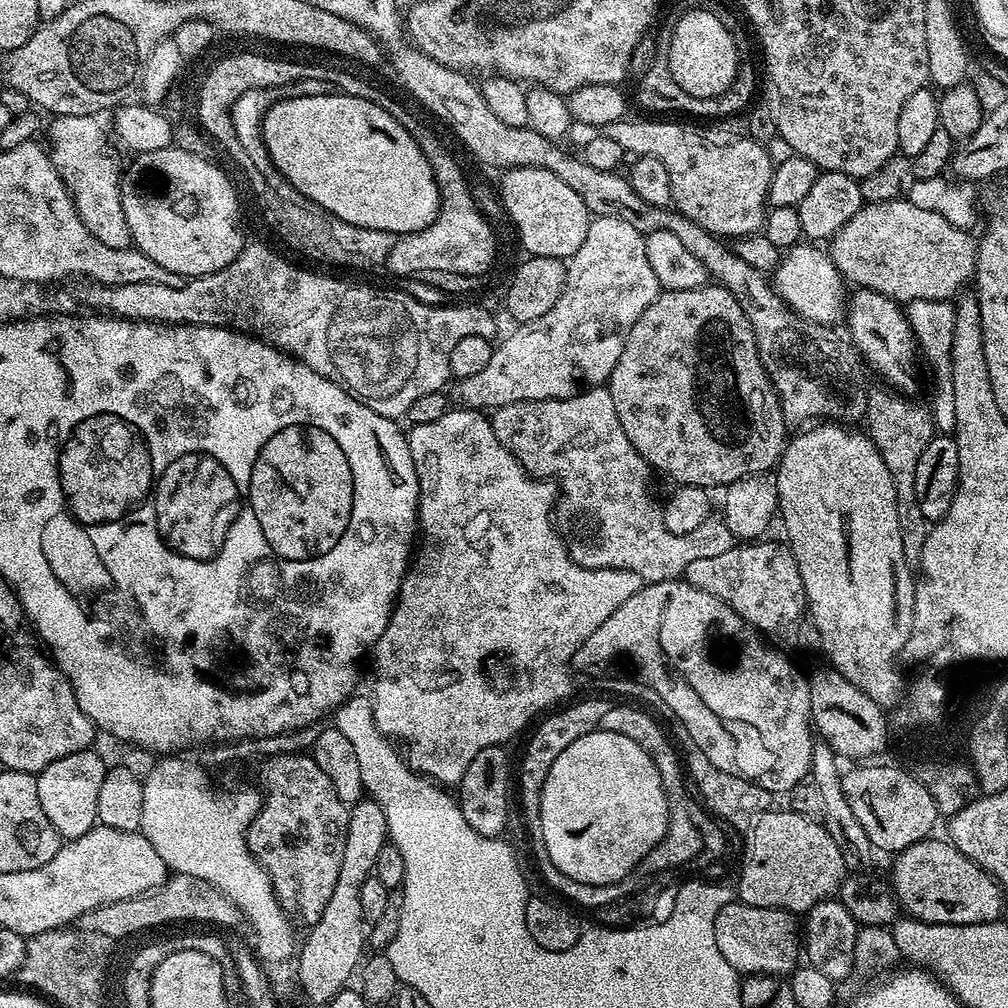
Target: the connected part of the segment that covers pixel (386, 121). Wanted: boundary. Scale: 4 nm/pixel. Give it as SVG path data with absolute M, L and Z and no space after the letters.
M357 94L357 96L340 95L290 98L286 101L280 101L269 108L263 118L263 138L275 171L280 172L293 185L295 191L301 197L304 195L306 199L313 200L313 205L316 208L325 208L330 214L342 218L342 222L350 222L359 228L382 230L389 234L407 234L430 226L430 222L434 222L434 218L440 209L440 191L436 185L434 174L430 170L430 162L426 158L426 154L422 154L418 142L414 142L412 135L382 106L378 106L372 101L367 101L363 94Z

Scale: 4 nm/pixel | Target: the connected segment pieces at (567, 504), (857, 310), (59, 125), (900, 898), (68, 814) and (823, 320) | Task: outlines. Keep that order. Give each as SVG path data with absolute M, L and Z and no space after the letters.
M597 386L578 392L570 398L562 398L561 400L527 400L526 402L510 402L506 406L495 409L490 416L492 429L498 438L498 442L502 442L508 451L512 452L514 459L521 464L525 472L533 478L551 478L557 489L558 499L554 509L554 523L560 538L568 547L568 555L575 564L583 568L617 568L618 570L630 570L634 574L638 574L641 582L649 584L657 584L663 580L671 580L679 577L685 570L686 566L690 566L690 562L695 562L698 558L714 558L714 554L722 554L725 545L721 544L700 544L702 538L700 532L691 532L685 536L675 536L666 530L664 525L664 517L658 504L648 497L648 472L649 465L643 456L637 452L636 447L626 438L626 434L622 430L622 426L618 422L618 414L614 410L614 398L608 393L607 387Z
M856 288L855 291L853 291L853 296L850 297L849 295L846 300L846 321L848 320L848 332L847 335L850 337L850 340L852 344L854 345L855 351L857 353L860 352L862 355L865 356L866 359L869 360L870 363L872 363L872 368L874 371L877 372L878 375L881 376L883 383L885 385L891 386L895 391L901 393L901 394L912 394L912 391L916 388L916 356L918 360L918 349L916 347L916 335L912 333L912 327L910 326L910 322L908 321L905 309L901 307L899 303L895 300L891 300L890 298L886 298L882 295L881 292L872 292L868 288Z
M88 115L55 117L50 128L49 156L68 187L75 213L77 210L81 222L94 236L92 238L111 249L129 248L133 243L122 210L122 164L120 168L108 136L98 121L96 116Z
M929 838L919 840L914 846L895 853L892 864L890 887L897 905L904 908L909 917L927 924L991 924L1001 919L1000 911L1004 908L1005 893L1000 891L996 879L986 870L982 870L966 854L959 852L947 839Z
M87 750L67 754L50 762L36 776L38 782L38 798L42 802L42 810L46 810L46 818L54 826L57 836L65 841L76 839L97 827L96 811L98 810L98 790L102 790L106 765L95 750Z
M801 242L796 246L785 251L783 258L778 262L772 274L773 288L780 297L783 298L784 303L795 312L801 319L809 323L835 325L835 321L844 314L844 288L846 289L843 276L837 267L834 266L831 256L829 256L823 249L816 249L815 245Z

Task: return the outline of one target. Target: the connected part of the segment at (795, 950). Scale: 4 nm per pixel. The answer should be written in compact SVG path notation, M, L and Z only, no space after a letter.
M745 907L743 911L744 928L717 926L714 930L722 958L740 974L787 977L797 967L796 959L802 956L802 928L797 917L781 908Z

